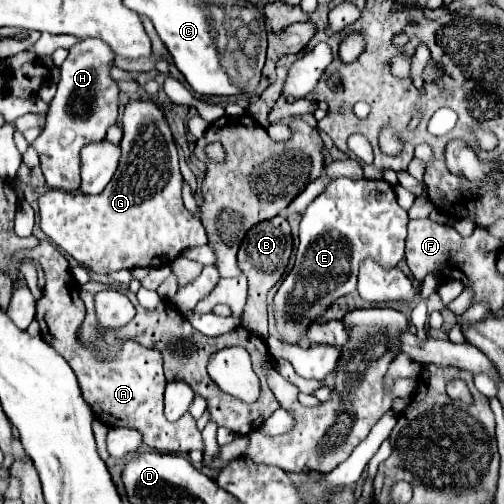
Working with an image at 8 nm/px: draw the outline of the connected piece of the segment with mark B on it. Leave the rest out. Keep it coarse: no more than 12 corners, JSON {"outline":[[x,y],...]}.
{"outline":[[282,214],[252,226],[238,266],[248,276],[242,326],[268,338],[268,292],[292,254]]}

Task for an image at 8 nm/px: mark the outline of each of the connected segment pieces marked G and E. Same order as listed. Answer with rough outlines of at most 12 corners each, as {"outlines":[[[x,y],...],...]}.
{"outlines":[[[126,104],[98,196],[48,190],[40,226],[78,264],[160,268],[206,230],[172,132]],[[332,178],[300,222],[274,296],[298,344],[360,262],[404,258],[408,214],[384,180]]]}

